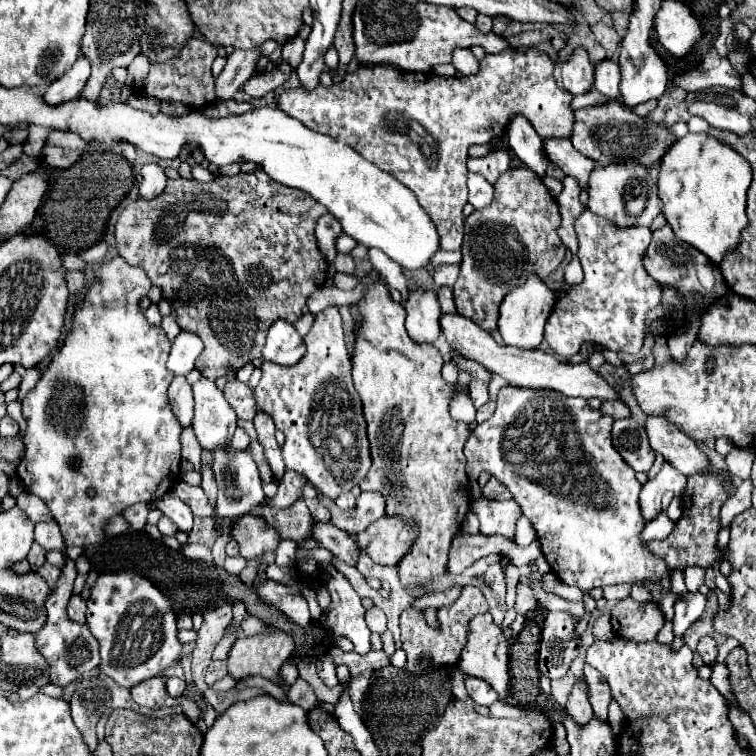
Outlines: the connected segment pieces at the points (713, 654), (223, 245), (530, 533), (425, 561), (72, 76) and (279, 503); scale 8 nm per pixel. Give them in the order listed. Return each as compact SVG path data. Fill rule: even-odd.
M709 636L701 638L699 644L697 644L697 652L701 654L705 664L713 664L715 658L717 658L717 644L715 644L715 640L709 638Z
M255 168L249 174L237 174L233 178L229 176L217 176L213 182L197 182L197 180L169 180L163 194L159 194L153 200L143 200L137 198L135 202L131 202L119 216L117 224L115 224L115 240L117 240L117 250L119 254L125 258L127 264L131 266L139 266L145 270L145 274L149 276L149 280L159 286L163 290L163 298L171 304L173 308L173 316L177 320L177 324L181 326L181 330L191 330L193 334L199 334L199 338L203 340L205 348L201 352L201 356L195 362L195 368L201 372L203 378L207 380L217 380L221 376L229 376L235 374L239 368L251 364L255 358L261 356L263 350L263 342L267 336L269 326L279 320L285 318L287 322L295 322L301 318L303 314L303 306L307 302L307 298L325 284L327 280L327 266L329 262L321 256L319 248L317 248L317 238L315 238L315 224L317 220L327 214L327 210L323 210L323 206L309 198L309 194L303 194L303 190L295 190L295 188L287 188L275 180L271 180L263 170Z
M521 516L515 524L515 544L529 546L533 540L535 540L535 530L533 530L531 522L525 516Z
M377 280L365 298L359 302L361 320L355 328L353 344L353 382L359 392L363 414L367 422L367 436L371 446L371 470L359 484L361 490L379 492L385 498L387 516L407 516L417 522L417 538L405 558L399 560L397 572L401 586L409 596L421 598L429 594L423 586L447 572L447 556L453 536L461 530L461 522L469 512L471 488L465 472L463 446L469 438L469 426L455 422L449 416L449 400L453 386L441 378L443 358L433 344L415 344L405 330L405 308L389 298L383 280Z
M79 56L77 62L71 66L71 70L67 70L67 74L63 74L61 78L57 78L45 92L45 102L47 104L59 104L65 100L73 100L81 94L83 86L87 84L91 76L91 64L87 62L87 58Z
M287 470L285 476L281 478L281 482L279 482L279 494L275 494L273 498L265 498L263 504L269 504L273 508L289 508L295 500L299 500L303 496L305 482L307 480L301 474Z

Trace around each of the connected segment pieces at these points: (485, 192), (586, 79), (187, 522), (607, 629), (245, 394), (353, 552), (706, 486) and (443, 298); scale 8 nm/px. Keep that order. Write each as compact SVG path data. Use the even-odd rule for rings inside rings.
M469 172L467 176L467 188L469 188L469 202L475 210L481 210L483 206L491 204L493 198L493 186L479 174Z
M577 48L567 62L563 62L563 86L567 92L585 94L593 88L593 64L585 48Z
M165 494L161 500L157 500L157 504L155 504L165 516L169 516L175 524L177 524L177 528L181 530L181 532L191 532L191 528L193 528L193 514L191 514L191 510L189 510L189 506L187 504L183 504L179 498L175 498L173 494Z
M601 614L595 620L595 624L593 624L593 636L595 636L595 640L613 640L615 638L609 614Z
M229 378L227 386L225 386L225 398L231 404L231 408L237 412L237 416L241 420L253 420L253 416L257 414L255 410L255 400L253 400L253 390L239 382L237 378Z
M315 522L313 524L313 538L319 542L319 546L327 548L337 556L343 564L355 566L359 560L359 546L347 532L335 528L331 522Z
M695 474L695 478L689 478L687 488L681 494L681 506L685 508L683 516L675 522L675 528L667 538L649 542L647 544L649 550L655 556L661 556L669 566L683 566L683 570L687 566L709 568L709 566L725 560L727 550L717 548L717 534L721 530L719 510L721 510L723 502L729 498L729 494L727 494L727 490L723 490L721 484L723 482L719 482L719 478L715 478L715 474Z
M441 286L437 290L437 300L439 300L443 312L451 312L451 314L455 312L455 302L453 302L453 290L451 290L451 286Z

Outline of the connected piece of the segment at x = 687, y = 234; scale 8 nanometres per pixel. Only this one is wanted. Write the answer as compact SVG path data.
M687 134L667 148L659 168L661 214L683 242L695 246L711 262L721 260L739 248L741 230L747 228L747 188L751 184L751 166L727 144L709 134Z

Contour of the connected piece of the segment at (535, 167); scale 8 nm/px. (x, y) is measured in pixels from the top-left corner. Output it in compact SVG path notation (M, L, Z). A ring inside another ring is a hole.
M513 114L511 124L507 124L507 134L513 152L527 164L527 168L543 176L549 160L543 154L543 142L535 132L535 128L531 126L531 122L527 122L527 118L519 114Z

